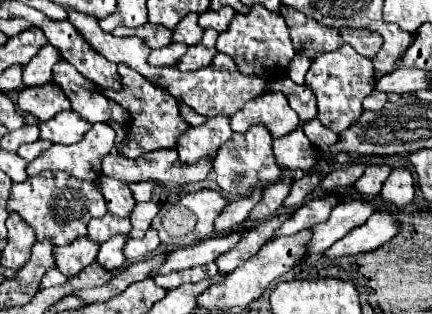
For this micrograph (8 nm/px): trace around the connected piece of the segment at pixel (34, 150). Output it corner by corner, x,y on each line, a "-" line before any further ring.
37,139
37,141
33,141
33,143
25,143
25,145
21,145
19,149
17,149
17,153
25,159
25,161
33,161
35,157
39,157
45,149
49,149
51,147
51,143
49,141
43,141
43,139

